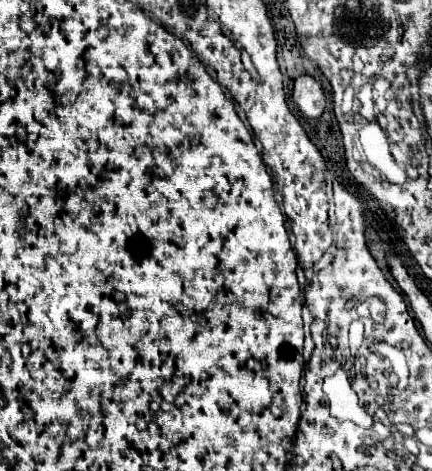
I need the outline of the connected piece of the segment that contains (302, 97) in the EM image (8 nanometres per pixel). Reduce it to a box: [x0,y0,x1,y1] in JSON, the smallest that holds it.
[294,76,326,118]

